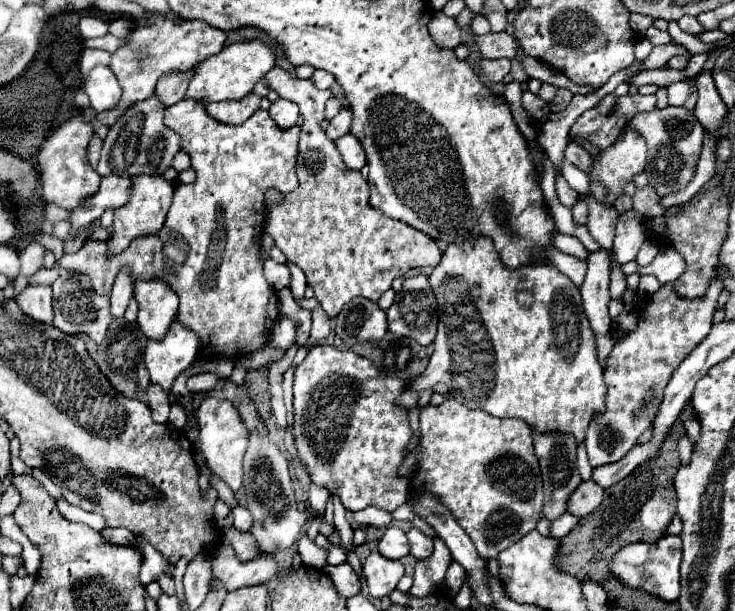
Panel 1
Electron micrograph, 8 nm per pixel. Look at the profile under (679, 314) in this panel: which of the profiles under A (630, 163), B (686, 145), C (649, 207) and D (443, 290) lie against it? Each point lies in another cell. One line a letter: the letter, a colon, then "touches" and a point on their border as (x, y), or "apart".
A: apart
B: apart
C: apart
D: touches (604, 405)

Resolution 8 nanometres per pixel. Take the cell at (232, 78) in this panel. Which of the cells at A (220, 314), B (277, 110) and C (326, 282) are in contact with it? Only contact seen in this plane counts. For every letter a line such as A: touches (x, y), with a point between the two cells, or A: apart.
A: touches (195, 101)
B: apart
C: touches (262, 77)

